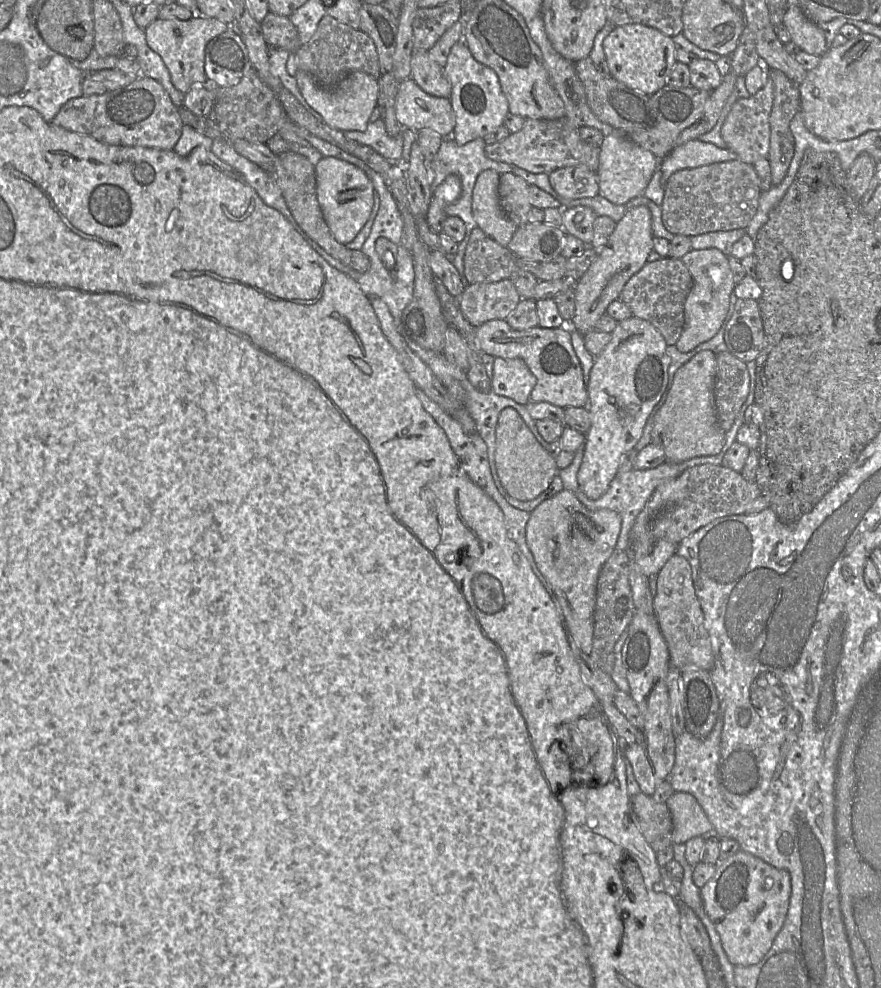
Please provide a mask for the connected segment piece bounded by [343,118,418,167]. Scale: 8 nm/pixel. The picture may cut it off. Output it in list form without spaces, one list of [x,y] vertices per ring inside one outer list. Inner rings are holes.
[[[382,118],[369,122],[365,131],[343,131],[343,133],[348,139],[369,146],[385,159],[402,164],[404,167],[409,162],[412,144],[418,141],[417,131],[410,128],[403,128],[403,135],[401,133],[396,137],[390,136]]]

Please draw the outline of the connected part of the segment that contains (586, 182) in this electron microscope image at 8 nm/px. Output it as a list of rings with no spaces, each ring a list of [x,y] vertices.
[[[583,164],[558,168],[548,175],[551,186],[564,199],[581,199],[599,194],[596,172]]]

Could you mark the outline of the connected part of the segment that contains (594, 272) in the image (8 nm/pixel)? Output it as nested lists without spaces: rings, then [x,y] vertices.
[[[641,205],[629,209],[616,223],[614,231],[606,244],[598,250],[590,267],[575,282],[575,313],[572,320],[564,320],[562,326],[574,328],[582,336],[596,330],[596,324],[606,314],[609,304],[619,299],[628,280],[648,262],[648,256],[653,251],[653,238],[649,208]]]

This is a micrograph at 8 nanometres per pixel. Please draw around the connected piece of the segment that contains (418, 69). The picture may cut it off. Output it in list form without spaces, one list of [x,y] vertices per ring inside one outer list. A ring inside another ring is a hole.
[[[414,47],[411,58],[411,77],[426,93],[450,98],[452,86],[443,72],[443,68],[434,61],[428,51]]]

